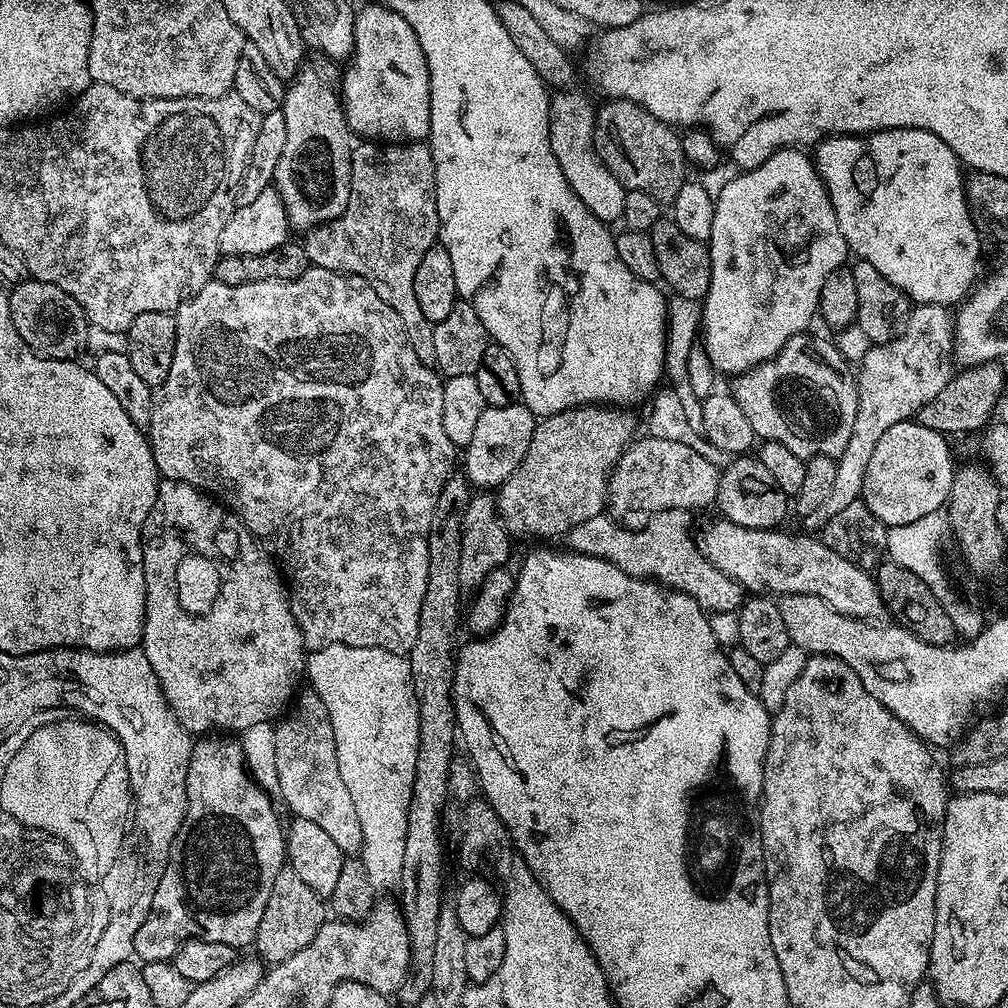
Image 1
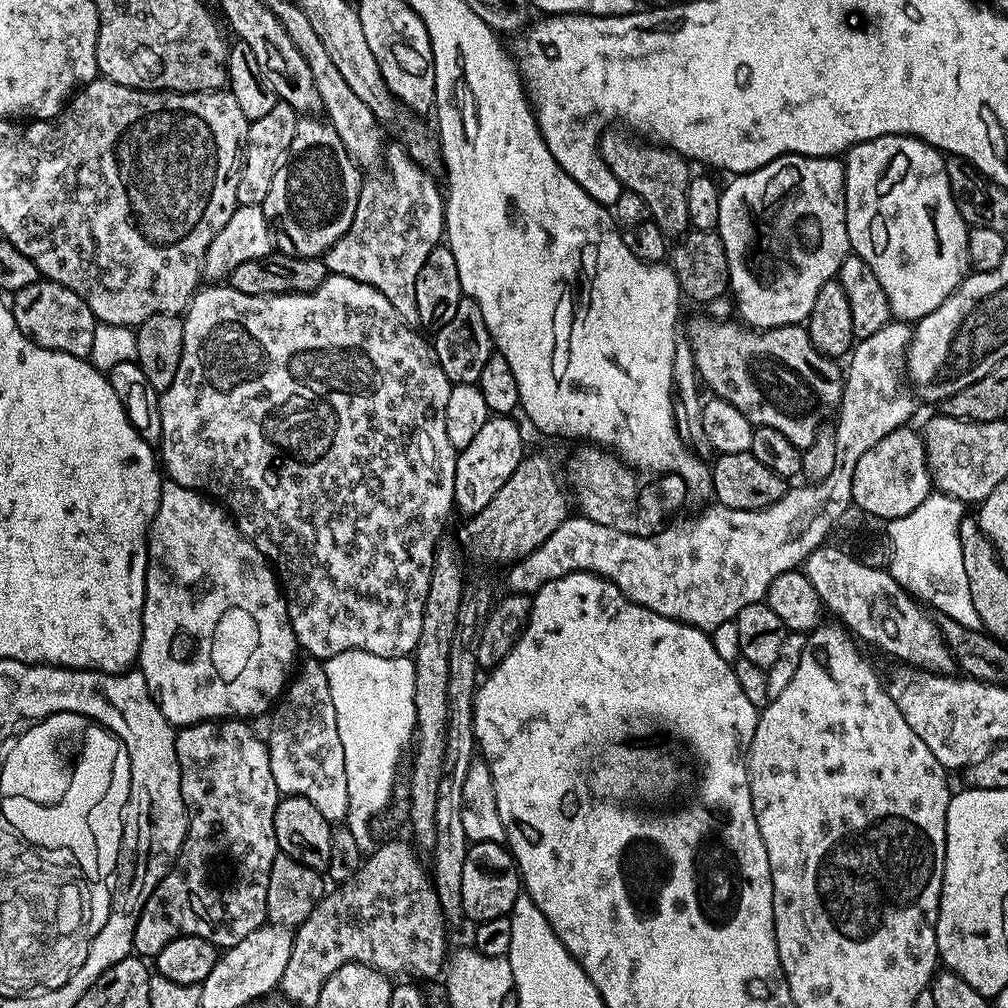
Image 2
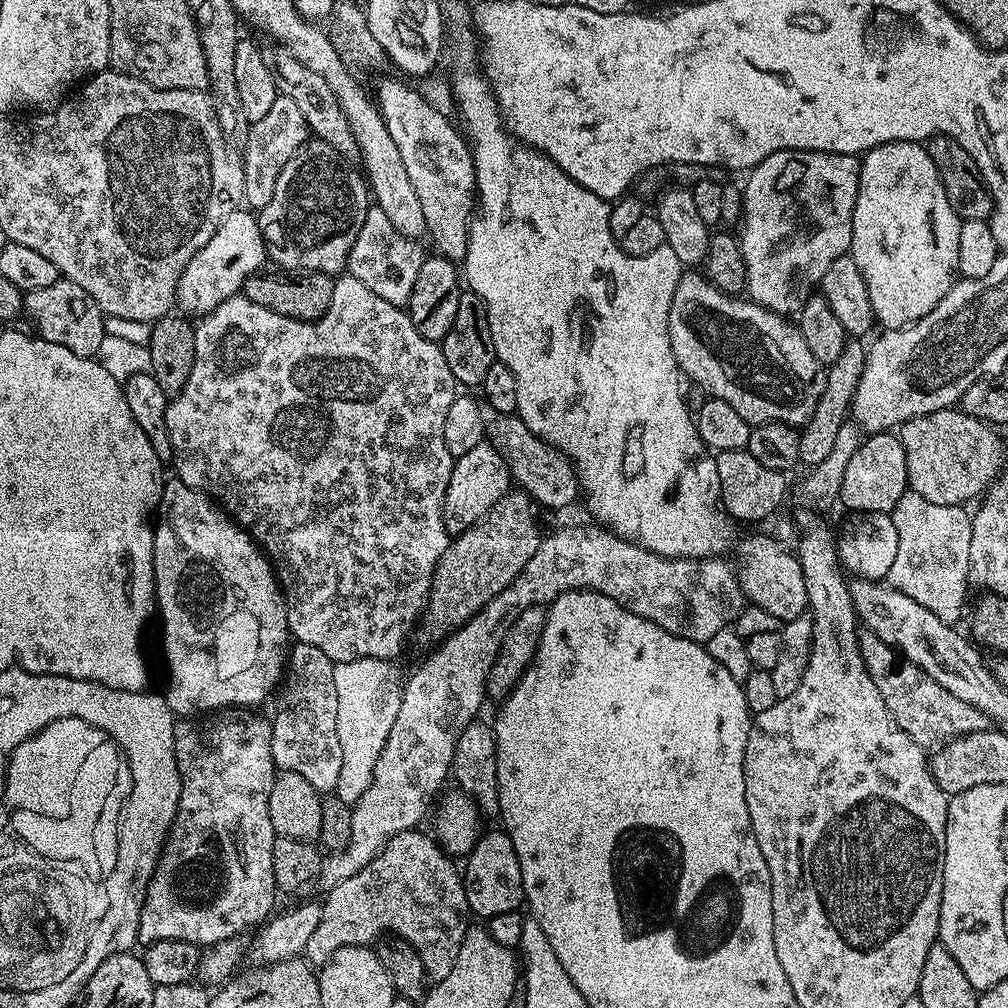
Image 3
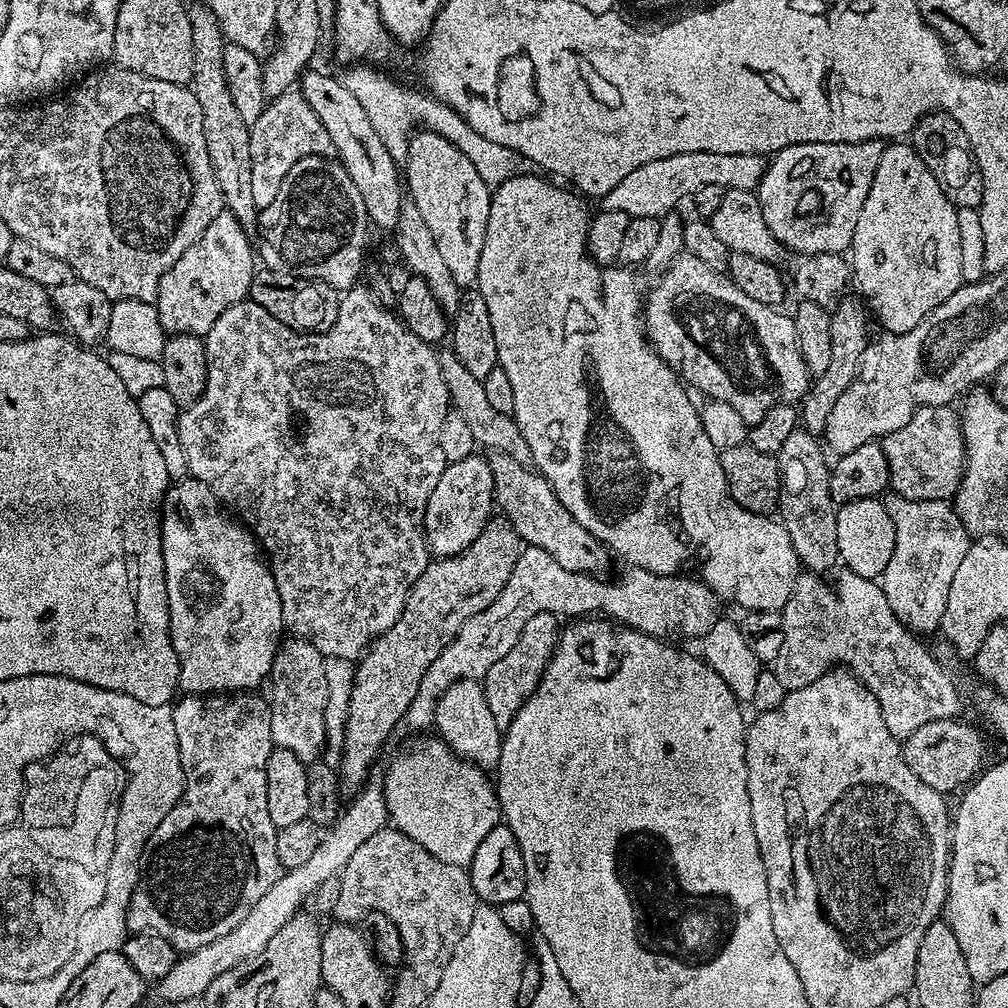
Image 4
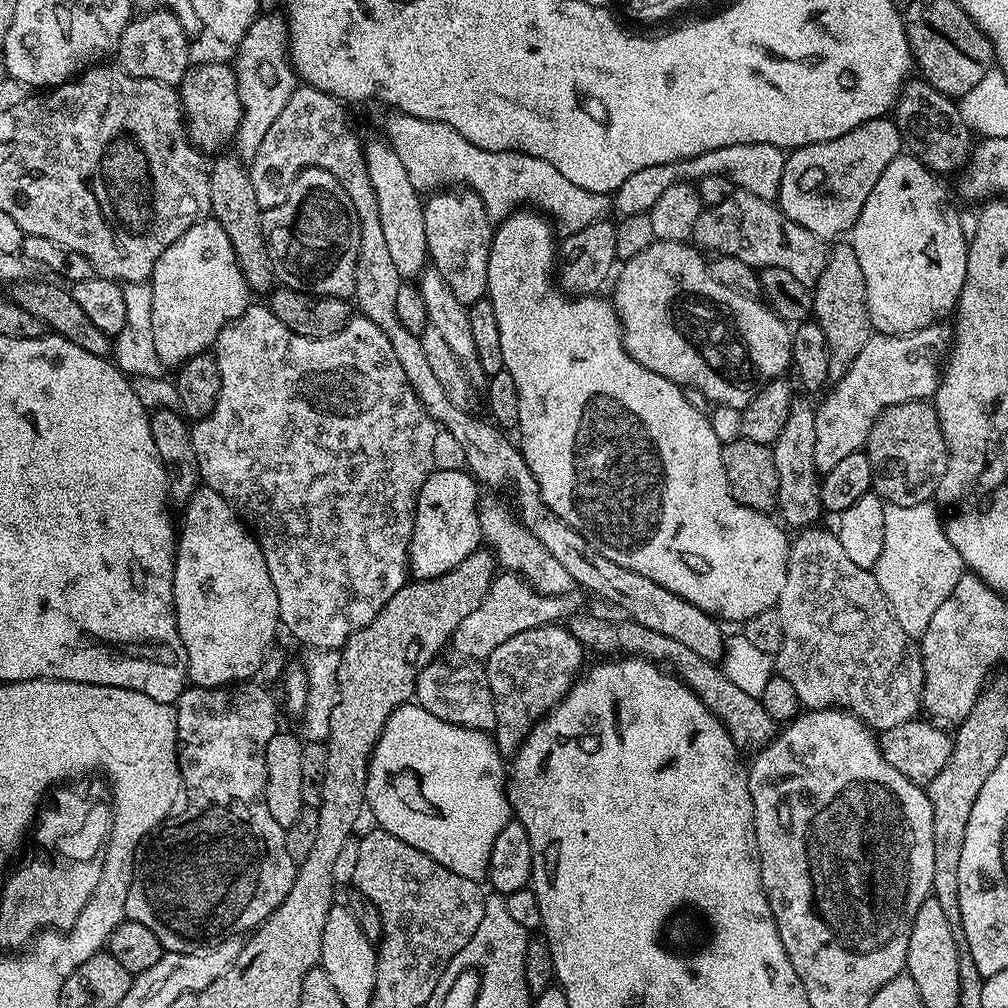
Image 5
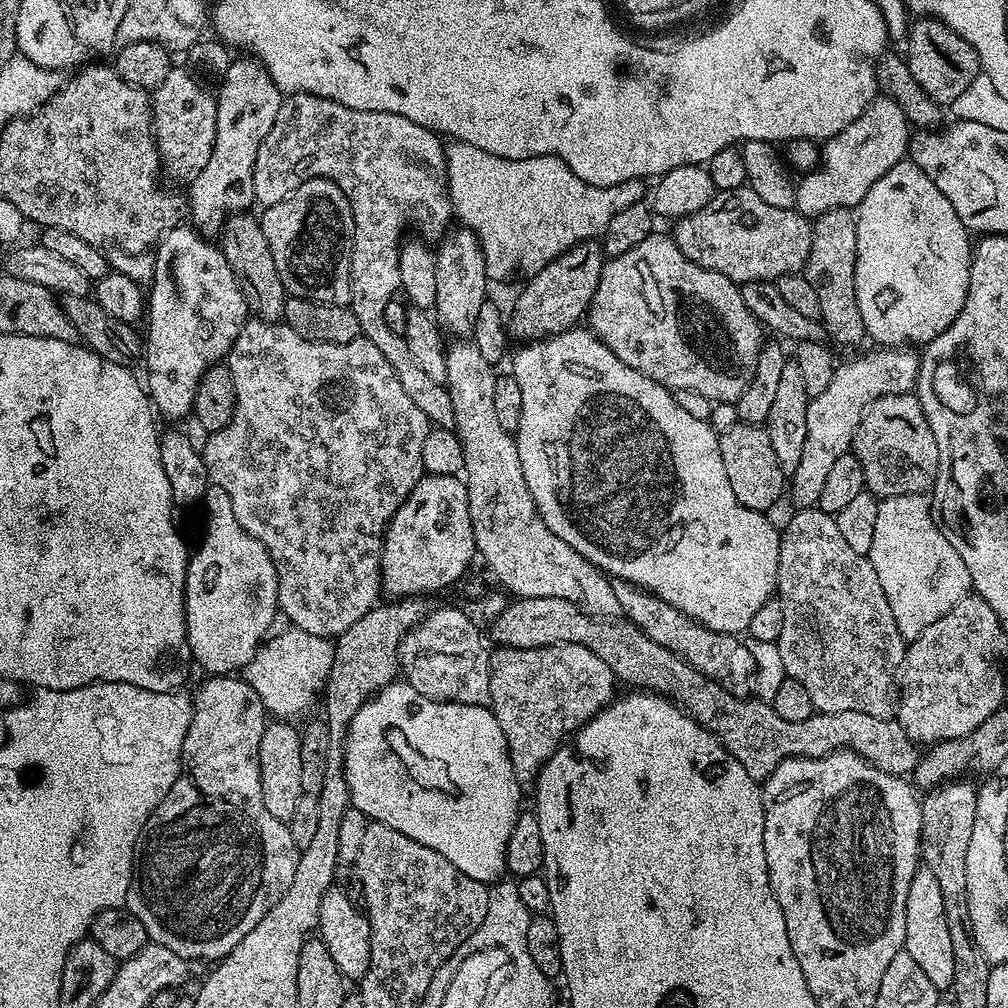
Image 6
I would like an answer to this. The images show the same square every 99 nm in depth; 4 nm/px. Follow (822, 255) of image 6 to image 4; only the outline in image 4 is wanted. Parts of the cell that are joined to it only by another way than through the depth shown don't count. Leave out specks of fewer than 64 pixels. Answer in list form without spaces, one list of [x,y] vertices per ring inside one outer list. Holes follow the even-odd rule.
[[[859,295],[847,296],[837,299],[830,312],[832,317],[830,322],[832,352],[826,374],[817,376],[811,381],[808,392],[798,408],[798,416],[802,421],[802,426],[807,432],[813,434],[823,434],[826,430],[826,421],[830,418],[830,410],[834,410],[838,397],[856,381],[856,376],[860,373],[860,359],[866,346],[870,343],[870,335],[868,336],[869,309]]]

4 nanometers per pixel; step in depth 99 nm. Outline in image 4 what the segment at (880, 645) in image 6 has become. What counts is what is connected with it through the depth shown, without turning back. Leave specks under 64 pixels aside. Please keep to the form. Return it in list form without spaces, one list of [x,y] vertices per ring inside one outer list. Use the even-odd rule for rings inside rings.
[[[844,570],[841,573],[836,580],[836,592],[830,585],[823,584],[819,575],[797,575],[794,590],[782,609],[782,650],[774,662],[778,682],[782,682],[788,692],[793,692],[802,686],[810,686],[810,682],[818,679],[823,672],[843,666],[874,694],[890,734],[897,738],[907,738],[918,730],[918,726],[926,726],[926,722],[959,717],[960,696],[955,686],[948,681],[947,674],[940,669],[935,658],[916,641],[919,639],[905,628],[894,610],[890,610],[883,587],[876,580],[867,580],[853,572]]]

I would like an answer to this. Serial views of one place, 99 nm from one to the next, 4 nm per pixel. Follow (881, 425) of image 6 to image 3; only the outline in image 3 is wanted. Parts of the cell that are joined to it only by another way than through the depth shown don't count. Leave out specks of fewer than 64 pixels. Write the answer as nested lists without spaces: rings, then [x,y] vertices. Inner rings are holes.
[[[959,407],[943,408],[930,414],[922,414],[918,418],[901,424],[898,435],[906,450],[906,474],[911,491],[918,493],[926,502],[934,502],[934,506],[967,505],[967,500],[975,501],[983,497],[1000,475],[1004,464],[1004,444],[995,427],[960,411]]]

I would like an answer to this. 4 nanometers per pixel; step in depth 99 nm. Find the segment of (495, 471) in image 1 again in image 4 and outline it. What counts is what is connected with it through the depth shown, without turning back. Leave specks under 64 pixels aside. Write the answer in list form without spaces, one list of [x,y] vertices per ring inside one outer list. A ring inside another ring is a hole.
[[[474,454],[470,458],[462,458],[462,462],[449,464],[442,478],[438,478],[438,486],[434,486],[430,502],[426,502],[424,537],[429,553],[436,558],[462,554],[462,550],[466,550],[466,546],[470,546],[493,519],[495,498],[494,474],[483,455]]]

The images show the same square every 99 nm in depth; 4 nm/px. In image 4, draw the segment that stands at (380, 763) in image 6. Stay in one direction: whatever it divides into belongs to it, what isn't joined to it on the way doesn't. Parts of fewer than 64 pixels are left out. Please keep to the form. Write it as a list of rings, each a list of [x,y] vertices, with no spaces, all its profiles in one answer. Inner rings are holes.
[[[416,740],[412,748],[408,748],[388,768],[388,773],[382,776],[384,782],[384,801],[388,811],[391,827],[396,828],[406,838],[414,838],[422,850],[430,850],[434,858],[442,862],[450,862],[450,866],[467,868],[471,864],[474,854],[482,838],[494,830],[494,826],[501,823],[500,803],[496,797],[496,790],[489,773],[478,768],[456,755],[443,740]]]

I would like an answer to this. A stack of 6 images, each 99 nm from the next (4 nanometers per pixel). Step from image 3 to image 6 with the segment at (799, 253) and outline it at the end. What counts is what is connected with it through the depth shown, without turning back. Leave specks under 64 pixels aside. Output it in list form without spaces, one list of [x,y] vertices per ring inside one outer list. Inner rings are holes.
[[[877,95],[836,136],[823,141],[818,152],[818,166],[803,173],[796,185],[795,209],[805,218],[821,216],[826,210],[835,208],[855,209],[866,198],[866,190],[890,170],[898,161],[908,156],[910,125],[902,110],[896,107],[893,97]]]

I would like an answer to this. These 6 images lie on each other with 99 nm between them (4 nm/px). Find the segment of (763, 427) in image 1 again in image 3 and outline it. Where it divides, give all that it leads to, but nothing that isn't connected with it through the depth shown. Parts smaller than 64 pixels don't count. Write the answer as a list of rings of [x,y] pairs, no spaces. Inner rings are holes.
[[[688,270],[681,275],[670,302],[670,346],[674,350],[676,365],[687,379],[689,376],[688,380],[701,387],[711,399],[730,402],[730,406],[734,406],[734,410],[738,410],[748,424],[755,426],[782,422],[803,426],[810,414],[814,414],[818,398],[822,398],[826,368],[818,362],[818,358],[814,358],[814,354],[810,354],[810,346],[806,346],[806,338],[802,338],[799,327],[788,320],[791,319],[771,312],[761,304],[718,290],[707,276],[696,270]]]

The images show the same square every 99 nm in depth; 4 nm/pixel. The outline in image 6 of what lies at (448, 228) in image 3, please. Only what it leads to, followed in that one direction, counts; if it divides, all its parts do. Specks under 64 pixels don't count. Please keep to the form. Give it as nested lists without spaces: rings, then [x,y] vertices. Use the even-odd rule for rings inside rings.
[[[465,226],[457,229],[457,232],[449,231],[441,239],[438,244],[440,249],[437,247],[434,252],[438,282],[434,316],[445,333],[453,332],[456,335],[453,337],[468,338],[474,330],[478,310],[482,310],[482,306],[489,299],[490,281],[486,274],[486,262],[478,238]]]

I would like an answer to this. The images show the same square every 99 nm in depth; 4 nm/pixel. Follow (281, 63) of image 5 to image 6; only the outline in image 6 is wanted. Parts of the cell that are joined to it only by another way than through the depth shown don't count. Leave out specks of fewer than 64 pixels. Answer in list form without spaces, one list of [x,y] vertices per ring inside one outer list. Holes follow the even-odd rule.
[[[248,54],[241,57],[241,60],[240,57],[233,59],[231,66],[222,73],[222,79],[219,81],[220,92],[215,93],[218,126],[214,138],[214,151],[210,153],[210,162],[206,162],[206,166],[190,182],[189,188],[192,189],[186,192],[186,208],[190,213],[191,227],[205,238],[215,237],[223,229],[224,221],[230,214],[247,209],[244,207],[255,201],[254,162],[258,158],[258,146],[266,138],[266,134],[270,134],[270,126],[274,126],[274,118],[278,118],[278,110],[285,98],[285,93],[280,91],[274,78],[270,78],[270,74],[259,60]]]

